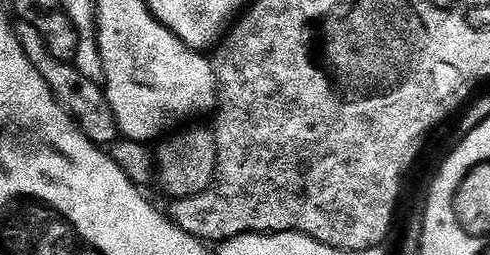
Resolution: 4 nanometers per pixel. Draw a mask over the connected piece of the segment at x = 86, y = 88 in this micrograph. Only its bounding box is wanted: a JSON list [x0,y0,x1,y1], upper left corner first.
[16,21,119,147]

